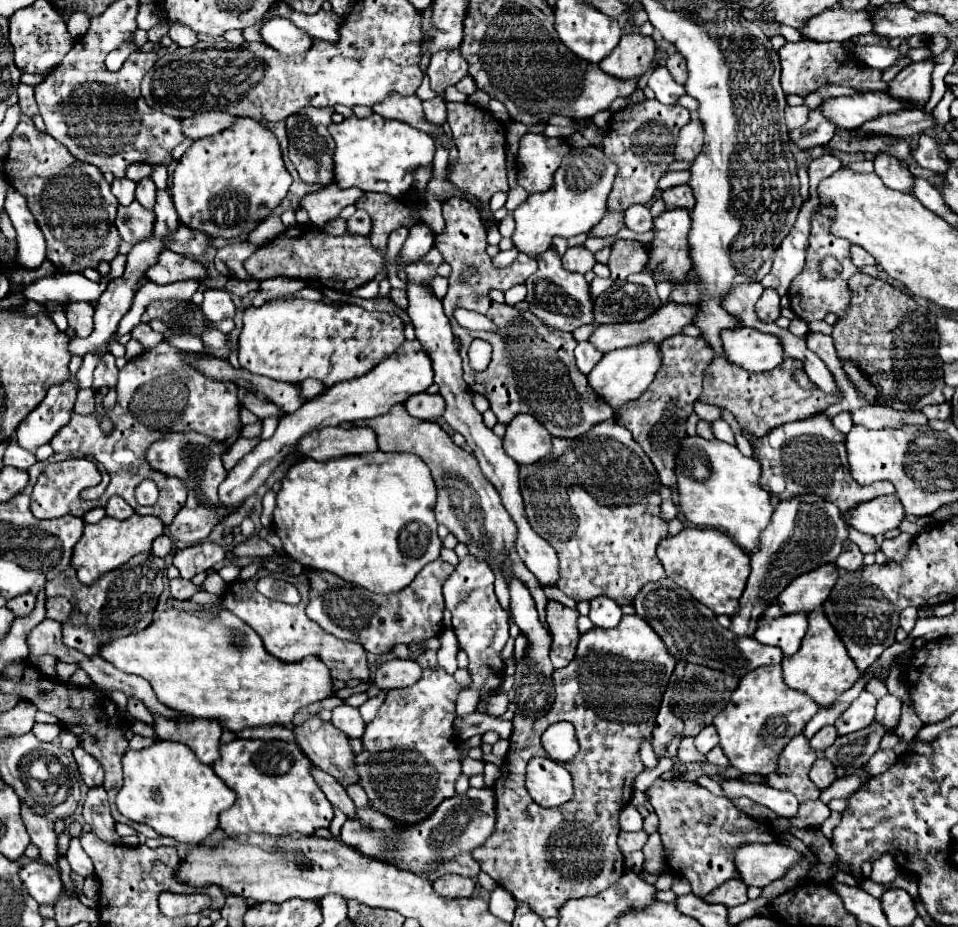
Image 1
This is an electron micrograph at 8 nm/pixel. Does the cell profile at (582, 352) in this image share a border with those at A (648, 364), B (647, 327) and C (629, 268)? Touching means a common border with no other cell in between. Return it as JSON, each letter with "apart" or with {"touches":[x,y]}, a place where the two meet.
{"A":{"touches":[596,365]},"B":{"touches":[595,347]},"C":"apart"}

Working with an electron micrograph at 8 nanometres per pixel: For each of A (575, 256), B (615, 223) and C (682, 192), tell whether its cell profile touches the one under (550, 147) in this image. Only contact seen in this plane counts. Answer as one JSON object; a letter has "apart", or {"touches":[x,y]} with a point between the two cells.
{"A":"apart","B":"apart","C":"apart"}

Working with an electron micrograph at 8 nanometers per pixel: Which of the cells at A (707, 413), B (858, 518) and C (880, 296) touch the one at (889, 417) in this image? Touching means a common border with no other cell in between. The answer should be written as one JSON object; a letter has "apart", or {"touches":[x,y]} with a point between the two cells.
{"A":"apart","B":"apart","C":{"touches":[905,409]}}

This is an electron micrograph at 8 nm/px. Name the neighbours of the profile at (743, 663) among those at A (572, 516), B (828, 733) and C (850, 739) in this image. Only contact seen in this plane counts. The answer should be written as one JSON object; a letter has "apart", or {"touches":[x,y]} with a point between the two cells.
{"A":{"touches":[644,585]},"B":"apart","C":"apart"}

